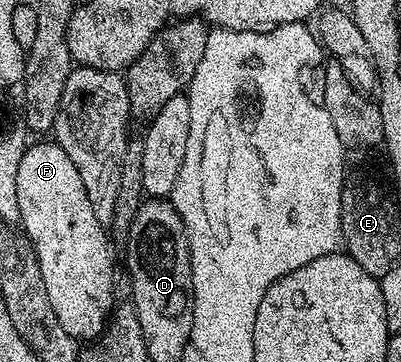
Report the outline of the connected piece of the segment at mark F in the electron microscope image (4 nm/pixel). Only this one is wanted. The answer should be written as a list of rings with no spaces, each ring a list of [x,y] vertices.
[[[39,140],[36,146],[28,145],[17,167],[16,194],[17,208],[19,209],[17,218],[18,221],[23,221],[24,231],[22,230],[22,233],[25,238],[25,233],[27,233],[27,238],[31,241],[32,248],[35,249],[34,261],[41,268],[41,280],[45,280],[45,292],[49,292],[49,304],[53,304],[53,312],[57,312],[57,320],[61,320],[61,328],[65,328],[65,332],[76,340],[94,340],[98,338],[107,327],[107,323],[117,305],[117,297],[115,298],[115,262],[111,259],[111,246],[107,243],[107,238],[109,239],[108,231],[97,220],[93,207],[89,204],[89,196],[85,196],[85,184],[81,184],[81,176],[77,173],[77,168],[73,168],[73,160],[69,160],[69,156],[65,156],[65,148],[55,145],[54,141],[51,140]]]

